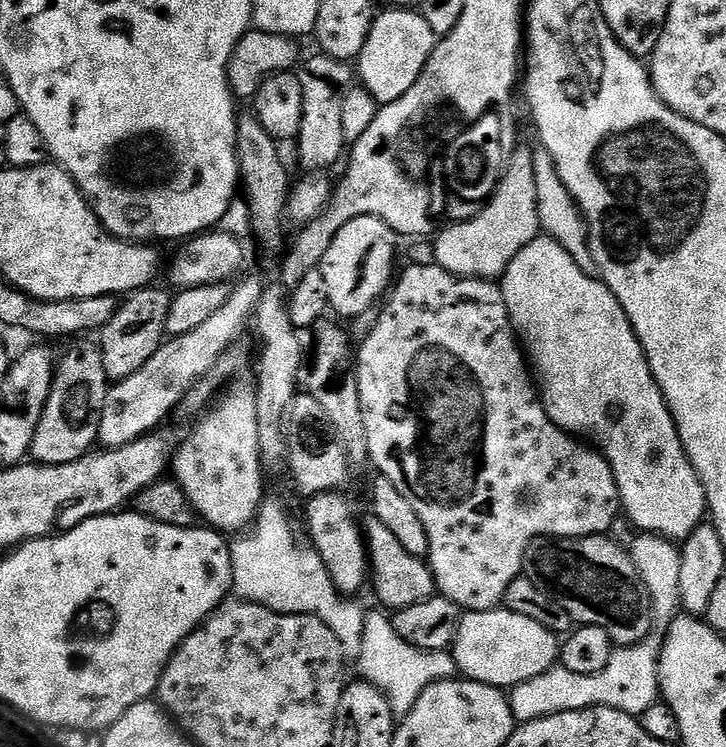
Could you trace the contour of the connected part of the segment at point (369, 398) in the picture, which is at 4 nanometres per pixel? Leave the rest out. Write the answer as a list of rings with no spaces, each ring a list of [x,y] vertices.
[[[429,262],[429,264],[412,264],[401,276],[399,273],[398,279],[391,285],[390,291],[387,293],[383,304],[379,309],[379,312],[381,312],[380,317],[376,320],[376,325],[369,330],[368,337],[365,338],[364,345],[362,345],[361,348],[359,346],[358,355],[354,360],[357,386],[361,394],[362,416],[365,419],[366,435],[369,443],[369,458],[374,467],[376,466],[377,470],[380,471],[379,475],[383,477],[383,479],[394,482],[394,486],[398,486],[398,494],[402,494],[402,498],[406,498],[406,502],[410,502],[410,506],[414,506],[418,518],[422,518],[422,526],[426,526],[426,538],[428,539],[426,563],[432,570],[432,577],[436,583],[436,592],[439,593],[439,595],[445,596],[450,602],[454,602],[464,612],[485,612],[491,608],[501,607],[504,602],[507,587],[514,582],[516,577],[521,575],[524,567],[526,546],[530,546],[530,542],[534,538],[538,538],[539,536],[599,536],[609,531],[607,528],[615,522],[616,515],[621,515],[622,512],[620,495],[618,494],[618,482],[614,482],[614,474],[610,470],[610,466],[601,452],[597,452],[595,448],[589,446],[587,443],[581,442],[577,437],[569,436],[567,432],[561,430],[546,414],[544,404],[540,400],[539,391],[534,383],[534,377],[530,371],[530,365],[518,343],[516,333],[512,330],[512,319],[506,310],[504,294],[499,283],[490,280],[472,280],[468,276],[455,276],[447,272],[445,268],[441,268],[440,265],[435,262]]]

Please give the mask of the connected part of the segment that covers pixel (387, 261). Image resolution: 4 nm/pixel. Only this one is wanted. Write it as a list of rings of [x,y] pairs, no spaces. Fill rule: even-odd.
[[[359,216],[338,230],[319,267],[322,277],[326,278],[328,307],[332,312],[340,316],[360,316],[377,307],[394,280],[392,267],[396,264],[396,243],[398,237],[392,228],[373,216]]]

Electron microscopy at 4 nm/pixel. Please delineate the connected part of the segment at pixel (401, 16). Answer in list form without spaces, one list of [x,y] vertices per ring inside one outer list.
[[[381,11],[376,19],[372,21],[370,38],[366,38],[366,46],[362,46],[362,54],[358,61],[359,83],[366,90],[370,90],[370,94],[374,94],[377,104],[381,106],[402,98],[402,94],[406,94],[406,90],[410,90],[410,86],[414,86],[414,82],[418,82],[418,78],[424,72],[426,62],[430,58],[430,54],[435,50],[437,43],[438,38],[434,34],[434,30],[430,30],[426,18],[422,18],[419,11]]]

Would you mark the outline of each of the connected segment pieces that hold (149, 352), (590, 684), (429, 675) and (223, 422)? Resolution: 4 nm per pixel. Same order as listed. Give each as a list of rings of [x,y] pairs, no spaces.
[[[149,286],[141,288],[141,290],[133,291],[124,301],[117,307],[115,314],[112,315],[110,322],[106,324],[100,331],[100,349],[103,354],[103,369],[111,381],[124,380],[130,374],[134,374],[145,365],[153,357],[154,353],[160,348],[166,338],[166,322],[169,312],[169,306],[173,297],[171,293],[156,288],[157,286]]]
[[[641,642],[617,647],[612,653],[610,662],[606,662],[606,666],[598,670],[598,674],[574,674],[562,666],[551,668],[546,674],[538,674],[538,678],[530,678],[511,689],[508,701],[516,721],[520,724],[529,724],[531,720],[537,720],[550,714],[586,710],[587,708],[613,708],[638,718],[651,704],[657,703],[659,696],[660,650],[655,643],[652,645],[652,642]]]
[[[369,611],[365,615],[362,649],[359,650],[356,667],[359,668],[359,675],[363,679],[382,690],[390,702],[392,716],[401,720],[410,712],[414,702],[429,685],[440,680],[451,679],[458,669],[456,660],[449,651],[423,651],[418,647],[410,646],[404,639],[398,637],[391,619],[383,611],[380,612]]]
[[[233,346],[226,353],[228,368],[232,371],[232,389],[197,422],[192,433],[175,445],[170,461],[170,472],[176,484],[182,486],[186,498],[190,498],[197,517],[207,527],[221,533],[240,534],[253,523],[256,513],[266,499],[264,472],[258,450],[258,406],[256,405],[256,381],[254,364],[248,361],[248,352],[241,346]]]

